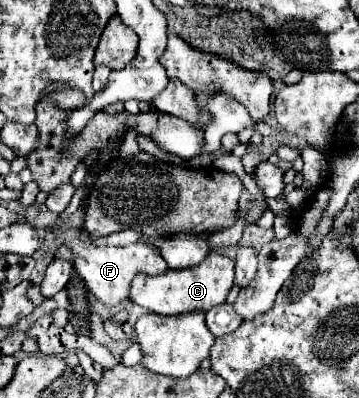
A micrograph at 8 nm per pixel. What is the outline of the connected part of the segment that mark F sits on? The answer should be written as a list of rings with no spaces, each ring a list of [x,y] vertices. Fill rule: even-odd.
[[[69,226],[65,230],[61,230],[63,236],[63,244],[67,244],[73,254],[75,254],[75,270],[79,272],[79,276],[85,280],[87,290],[105,306],[117,306],[129,300],[129,288],[131,282],[137,274],[147,274],[147,276],[157,276],[163,274],[165,270],[169,270],[167,262],[163,260],[161,254],[157,254],[153,248],[149,248],[143,242],[133,244],[133,248],[97,248],[93,244],[81,242],[81,230]]]

